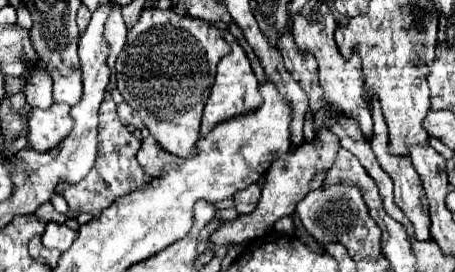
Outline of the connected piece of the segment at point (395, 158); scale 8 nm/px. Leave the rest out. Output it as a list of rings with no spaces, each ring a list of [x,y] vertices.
[[[371,97],[371,113],[373,113],[373,139],[371,139],[371,147],[377,155],[377,161],[379,165],[383,167],[385,173],[389,173],[389,177],[393,179],[395,183],[395,203],[405,211],[405,215],[409,217],[409,221],[413,223],[413,229],[415,229],[415,239],[419,241],[425,241],[425,239],[431,239],[429,235],[429,215],[421,209],[421,195],[423,195],[423,187],[421,187],[421,179],[413,167],[413,163],[409,163],[409,155],[391,155],[389,153],[389,133],[387,133],[387,123],[385,123],[385,117],[381,113],[381,105],[377,103],[375,97]]]

